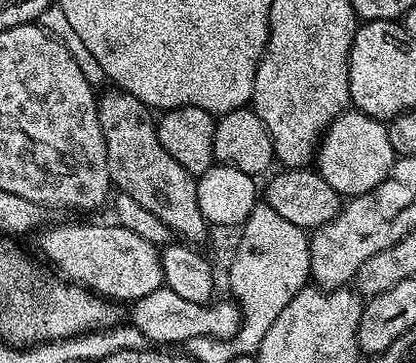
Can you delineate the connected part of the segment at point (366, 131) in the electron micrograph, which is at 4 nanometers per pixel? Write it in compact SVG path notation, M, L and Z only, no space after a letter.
M344 110L323 133L317 149L317 170L321 178L325 178L325 182L329 182L329 186L333 186L333 190L339 192L340 197L350 198L381 186L381 182L385 182L385 178L390 176L391 167L395 165L396 159L384 121L375 120L369 114L358 110Z

